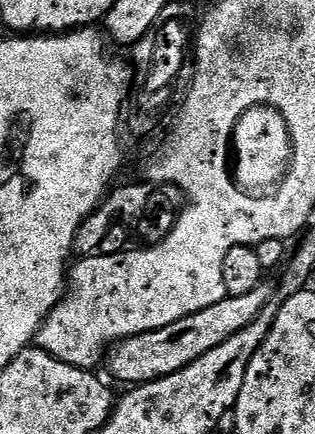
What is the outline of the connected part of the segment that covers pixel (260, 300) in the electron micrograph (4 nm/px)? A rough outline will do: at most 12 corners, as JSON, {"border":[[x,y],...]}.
{"border":[[275,287],[121,340],[107,367],[121,383],[187,369],[261,316]]}

